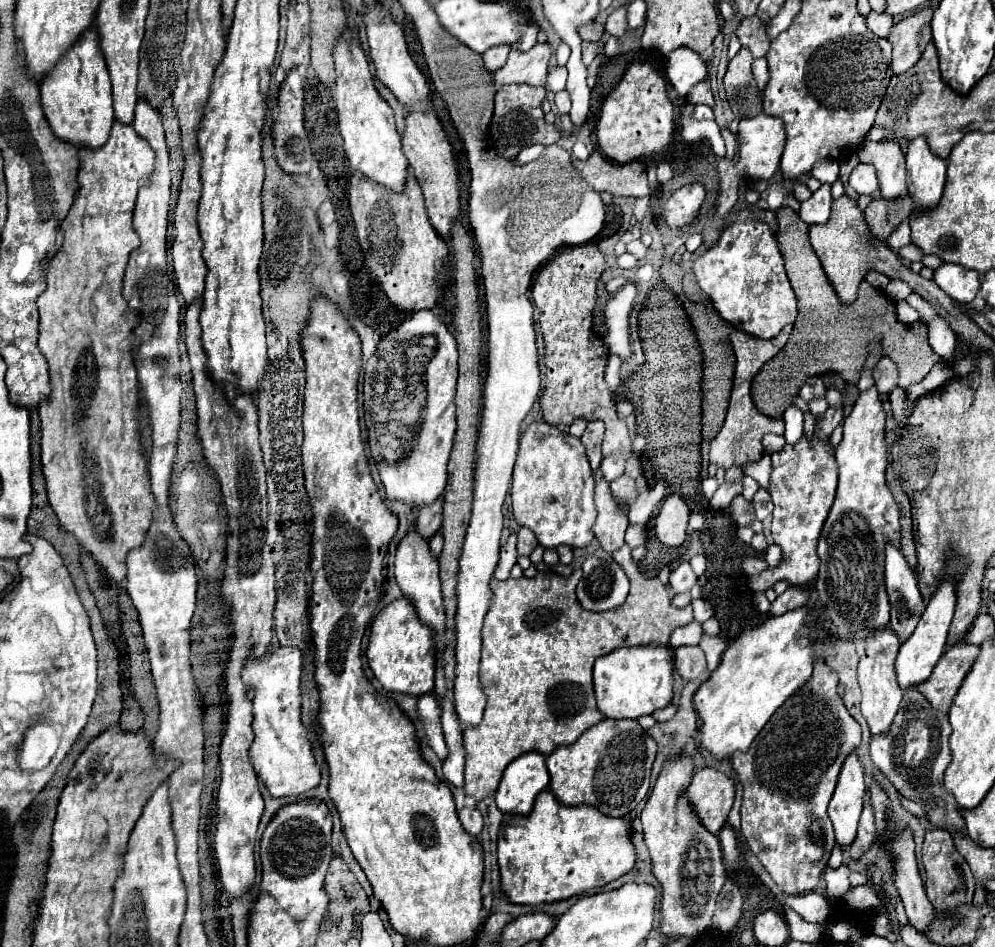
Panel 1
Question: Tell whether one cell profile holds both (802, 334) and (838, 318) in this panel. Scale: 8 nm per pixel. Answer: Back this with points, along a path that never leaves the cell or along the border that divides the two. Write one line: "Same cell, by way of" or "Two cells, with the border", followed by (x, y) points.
Same cell, by way of (825, 329)

